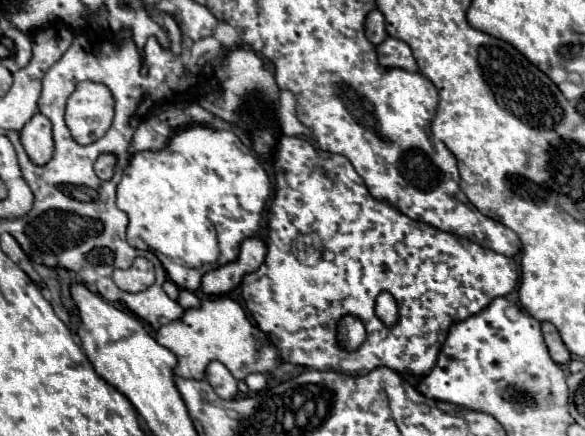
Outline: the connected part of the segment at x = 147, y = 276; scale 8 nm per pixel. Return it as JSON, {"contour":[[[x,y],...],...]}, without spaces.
{"contour":[[[136,258],[126,270],[114,270],[114,282],[120,290],[142,292],[154,284],[154,266],[148,258]]]}

